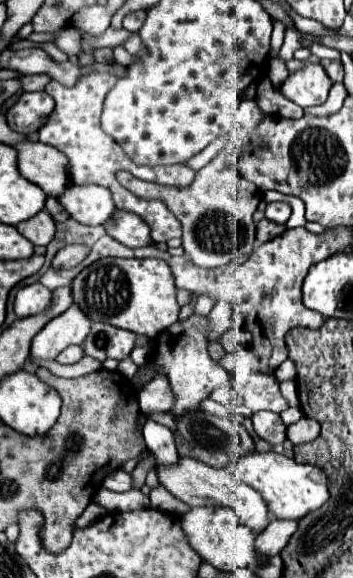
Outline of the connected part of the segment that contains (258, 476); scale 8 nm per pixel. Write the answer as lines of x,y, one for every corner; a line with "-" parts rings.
252,452
240,458
232,468
232,474
240,476
244,484
258,490
268,506
272,508
274,518
282,520
302,520
308,512
318,510
328,500
328,478
322,468
314,464
298,464
292,458
286,458
276,452

